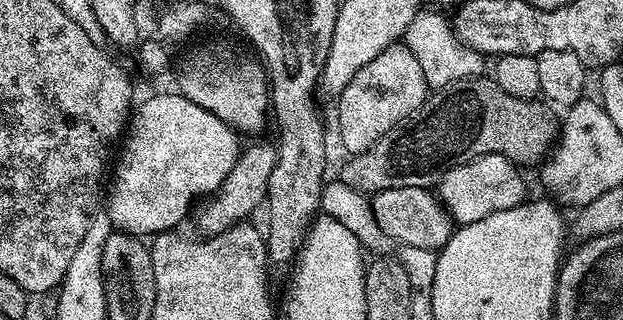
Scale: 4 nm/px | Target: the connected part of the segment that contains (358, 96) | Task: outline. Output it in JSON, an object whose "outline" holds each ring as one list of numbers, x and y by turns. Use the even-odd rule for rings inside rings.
{"outline":[[402,42,389,45,376,58,362,66,340,93,336,104,336,124,340,127,340,144,345,153,365,152,378,138,394,126,409,119,424,103,429,87,422,78,422,69]]}

